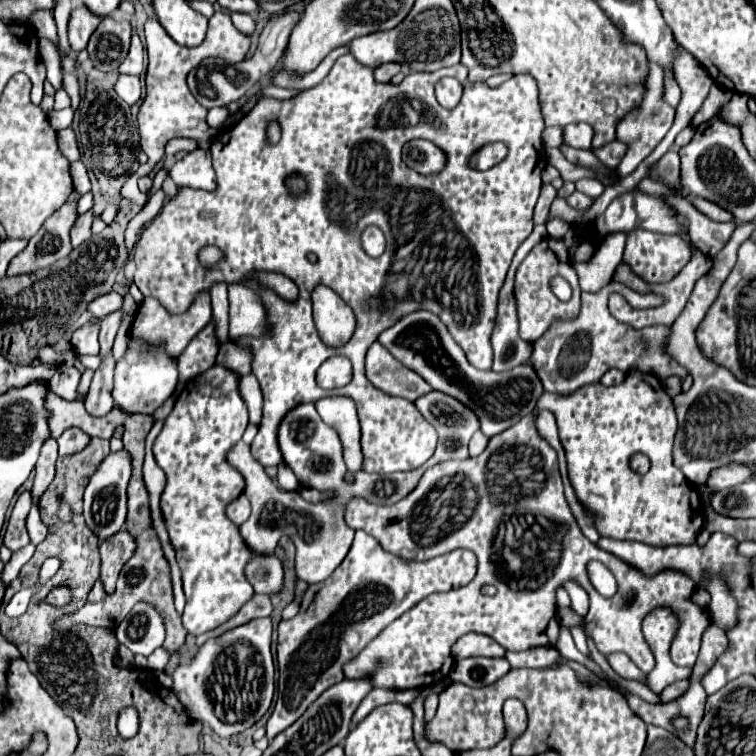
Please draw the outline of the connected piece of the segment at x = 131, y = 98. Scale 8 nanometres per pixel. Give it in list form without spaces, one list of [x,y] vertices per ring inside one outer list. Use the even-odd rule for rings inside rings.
[[[119,75],[117,83],[115,83],[115,93],[129,105],[137,103],[141,97],[141,81],[139,77],[131,77],[131,75]]]

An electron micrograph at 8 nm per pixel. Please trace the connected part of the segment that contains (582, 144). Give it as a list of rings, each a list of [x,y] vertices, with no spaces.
[[[577,123],[575,127],[577,131],[563,131],[563,141],[577,149],[591,149],[591,139],[593,139],[591,127],[585,123]]]

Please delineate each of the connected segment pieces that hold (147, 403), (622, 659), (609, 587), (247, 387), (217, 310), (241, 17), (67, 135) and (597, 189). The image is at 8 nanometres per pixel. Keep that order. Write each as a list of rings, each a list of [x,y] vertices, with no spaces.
[[[129,341],[127,355],[115,365],[113,399],[129,413],[155,413],[175,391],[177,385],[177,361],[163,351],[145,349],[139,341]]]
[[[625,653],[607,655],[607,661],[609,661],[609,665],[611,665],[621,677],[625,677],[625,679],[635,679],[635,681],[643,681],[643,679],[645,679],[645,673],[641,673]]]
[[[591,561],[587,569],[589,569],[589,579],[591,579],[593,587],[601,595],[613,597],[613,593],[617,593],[617,581],[615,581],[613,573],[609,573],[609,569],[605,569],[605,565],[601,565],[599,561]]]
[[[245,375],[241,379],[241,395],[249,407],[249,421],[257,425],[257,419],[261,419],[263,413],[263,393],[253,375]]]
[[[213,283],[211,305],[213,305],[213,319],[217,325],[217,337],[221,343],[225,343],[227,341],[227,285],[225,283]]]
[[[231,13],[231,19],[233,19],[233,25],[235,25],[241,33],[245,33],[245,35],[251,35],[251,33],[253,33],[255,21],[253,21],[251,15],[247,15],[247,13]]]
[[[69,127],[63,129],[63,131],[59,131],[57,143],[59,143],[59,151],[61,151],[69,161],[77,161],[77,159],[79,159],[79,149],[77,149],[77,141],[75,141],[73,129]]]
[[[593,179],[577,181],[575,183],[575,189],[581,191],[581,193],[585,193],[585,195],[589,195],[589,197],[593,197],[593,199],[597,199],[605,191],[605,187],[601,185],[601,181],[593,181]]]

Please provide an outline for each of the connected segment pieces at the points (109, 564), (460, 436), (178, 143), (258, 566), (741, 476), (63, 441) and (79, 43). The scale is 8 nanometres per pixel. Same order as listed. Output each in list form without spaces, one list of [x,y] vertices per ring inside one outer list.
[[[123,529],[121,533],[115,533],[109,537],[109,541],[103,541],[99,551],[101,551],[101,581],[105,585],[105,591],[113,593],[115,591],[115,581],[119,577],[119,571],[123,565],[133,557],[135,553],[135,541],[133,535]]]
[[[433,391],[429,395],[423,395],[415,401],[417,409],[421,411],[421,415],[437,429],[439,433],[439,443],[437,443],[437,449],[433,453],[433,457],[425,463],[427,467],[431,465],[437,465],[441,461],[449,461],[449,459],[467,459],[469,453],[467,453],[467,443],[471,439],[471,435],[475,431],[479,431],[479,421],[477,421],[477,415],[473,411],[469,411],[465,405],[461,405],[457,399],[445,395],[445,393],[439,393],[439,391]]]
[[[175,137],[167,143],[167,149],[165,149],[167,153],[165,153],[165,155],[167,155],[167,157],[175,157],[176,153],[181,151],[189,153],[197,148],[196,141],[189,138]]]
[[[255,557],[245,573],[255,593],[271,597],[283,589],[283,565],[277,557]]]
[[[733,463],[733,465],[725,465],[725,467],[709,473],[707,485],[711,489],[727,489],[727,487],[733,487],[737,483],[743,483],[749,477],[751,477],[751,469],[747,465]]]
[[[71,427],[63,431],[57,443],[59,443],[59,455],[73,455],[73,453],[79,453],[89,443],[89,435],[77,427]]]
[[[77,7],[71,11],[71,19],[69,19],[69,43],[73,51],[81,51],[83,47],[87,47],[87,41],[91,37],[91,33],[97,29],[101,17],[97,17],[95,13],[91,13],[85,7]]]

